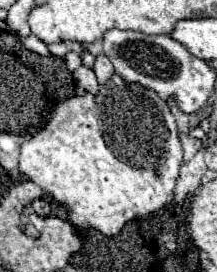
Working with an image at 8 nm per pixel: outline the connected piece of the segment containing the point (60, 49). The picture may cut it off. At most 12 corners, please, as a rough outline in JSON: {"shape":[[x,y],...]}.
{"shape":[[81,43],[49,45],[51,53],[65,57],[69,51],[85,55],[87,47]]}

